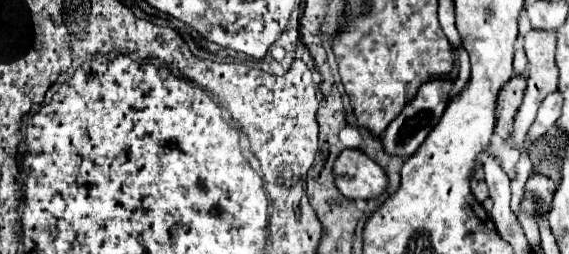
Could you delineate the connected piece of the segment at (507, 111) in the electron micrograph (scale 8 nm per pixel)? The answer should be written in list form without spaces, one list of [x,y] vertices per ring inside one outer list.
[[[514,77],[500,91],[500,97],[498,97],[498,127],[496,127],[496,133],[502,139],[506,139],[508,131],[510,131],[510,119],[514,117],[514,111],[522,103],[522,91],[524,91],[524,87],[526,87],[524,77],[520,77],[520,79]]]

